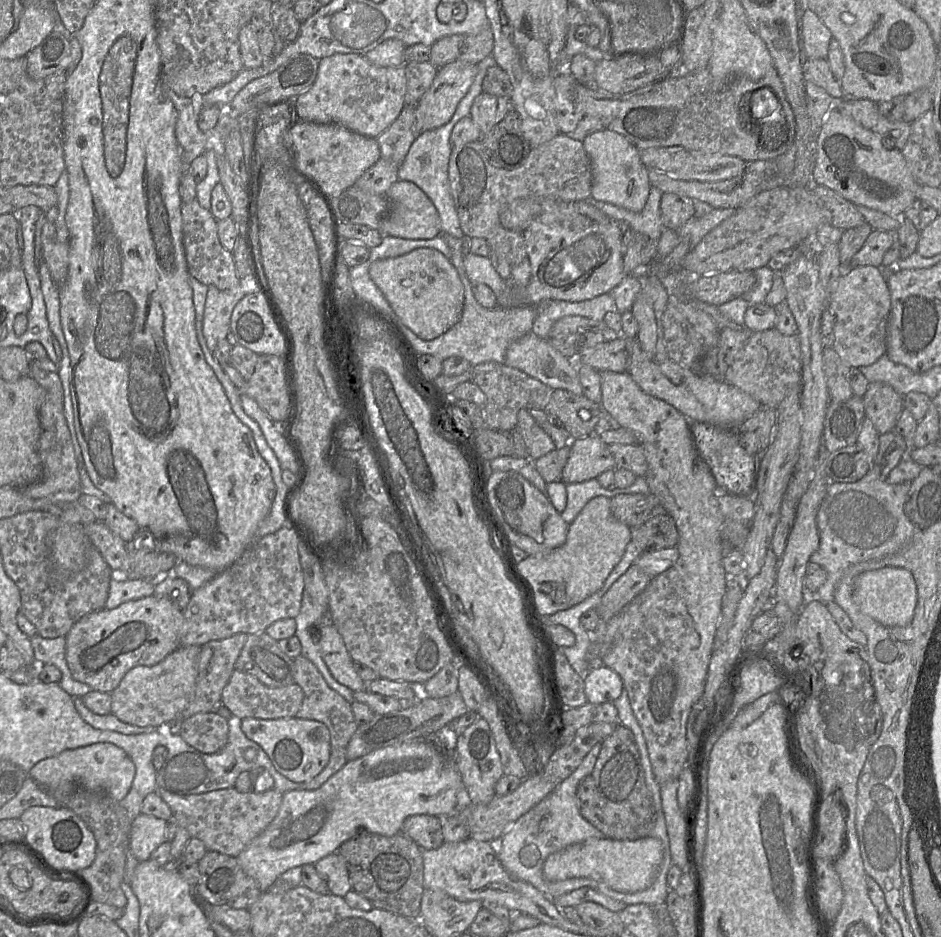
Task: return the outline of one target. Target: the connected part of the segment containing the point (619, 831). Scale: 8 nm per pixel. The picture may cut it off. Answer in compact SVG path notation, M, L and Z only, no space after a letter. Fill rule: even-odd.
M625 688L613 704L618 711L619 724L614 732L601 743L601 749L591 774L578 785L578 808L581 815L600 830L606 838L614 840L657 838L663 846L663 860L656 878L643 893L631 895L631 893L617 892L604 882L599 882L599 886L591 889L626 905L661 906L668 895L666 876L672 861L660 785L654 778L644 734L634 715Z

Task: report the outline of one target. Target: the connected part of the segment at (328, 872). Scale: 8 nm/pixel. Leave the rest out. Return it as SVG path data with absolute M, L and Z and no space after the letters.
M338 852L323 857L314 867L327 883L329 893L344 897L351 890L346 863Z

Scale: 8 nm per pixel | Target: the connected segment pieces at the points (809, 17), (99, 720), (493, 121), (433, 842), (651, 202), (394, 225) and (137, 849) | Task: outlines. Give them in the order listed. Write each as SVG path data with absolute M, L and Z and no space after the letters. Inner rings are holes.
M809 9L804 12L801 22L802 51L805 58L827 59L828 46L832 39L830 30Z
M74 698L74 705L80 717L89 725L99 730L109 730L125 735L144 734L157 731L155 726L138 727L121 722L115 715L98 715L90 711L81 698Z
M482 92L473 102L470 115L482 136L492 131L509 113L510 101Z
M409 816L402 824L401 833L413 840L422 850L433 850L444 843L441 817Z
M651 186L650 194L645 207L640 212L605 202L598 202L587 198L587 202L594 204L607 216L620 222L624 222L637 232L643 233L653 240L659 240L665 227L662 223L660 204L663 192L655 186Z
M409 181L394 182L385 193L390 209L383 218L379 231L383 235L419 240L432 239L440 235L440 220L437 211L427 195Z
M140 813L131 824L129 851L138 862L148 861L152 852L167 839L168 821Z

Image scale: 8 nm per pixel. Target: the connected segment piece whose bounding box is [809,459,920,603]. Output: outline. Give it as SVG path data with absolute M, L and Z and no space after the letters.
M876 459L875 463L873 464L869 472L859 481L855 483L830 482L828 484L826 495L819 507L816 518L816 523L817 523L817 528L819 531L819 538L820 538L819 547L810 556L809 559L810 562L818 564L826 570L827 579L825 583L822 585L822 591L821 591L824 600L813 600L813 601L820 601L822 603L828 603L834 601L834 592L837 588L837 583L840 581L843 573L850 565L854 565L856 563L860 563L866 560L885 557L887 555L894 554L900 551L903 547L905 547L909 543L909 541L914 537L914 535L920 530L915 527L915 525L908 519L908 517L904 513L904 504L905 504L906 496L911 487L911 482L908 481L900 484L889 484L886 480L880 480L879 475L880 475L880 466L878 466L878 461Z

